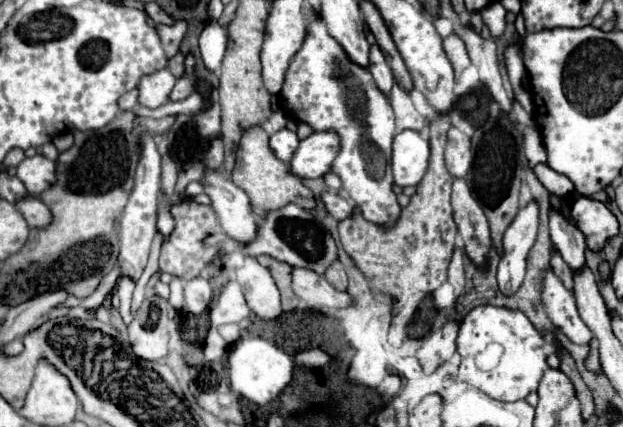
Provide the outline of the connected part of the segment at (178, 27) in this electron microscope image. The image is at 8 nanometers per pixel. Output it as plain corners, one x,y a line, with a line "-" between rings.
176,21
174,25
156,25
156,33
162,41
162,47
166,51
166,57
172,59
178,51
180,51
180,43
182,43
182,37
186,33
186,23
184,21

